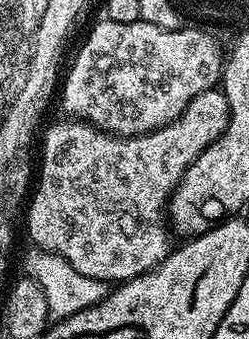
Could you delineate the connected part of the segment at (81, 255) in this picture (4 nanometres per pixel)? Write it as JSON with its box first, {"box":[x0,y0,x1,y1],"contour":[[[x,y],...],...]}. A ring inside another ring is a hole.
{"box":[29,88,229,284],"contour":[[[214,88],[207,92],[199,92],[199,96],[195,96],[195,100],[191,100],[187,104],[187,108],[183,108],[183,112],[179,117],[171,120],[171,124],[167,124],[163,128],[152,130],[146,134],[131,136],[130,138],[119,138],[115,134],[107,134],[104,130],[99,130],[97,127],[80,120],[65,121],[69,122],[57,122],[46,134],[43,134],[43,141],[39,146],[39,173],[35,179],[41,183],[41,188],[40,193],[37,194],[37,201],[33,202],[33,234],[29,242],[34,247],[49,251],[50,254],[58,254],[63,260],[67,260],[67,264],[71,264],[71,268],[75,268],[75,272],[83,272],[83,276],[91,276],[95,280],[106,284],[129,282],[135,276],[146,274],[148,270],[153,270],[171,253],[171,245],[169,246],[169,234],[171,235],[171,230],[167,225],[166,214],[169,196],[179,184],[179,180],[185,175],[191,163],[210,144],[215,140],[219,140],[219,136],[227,128],[227,124],[229,123],[227,96],[225,95],[225,91],[220,88]]]}

